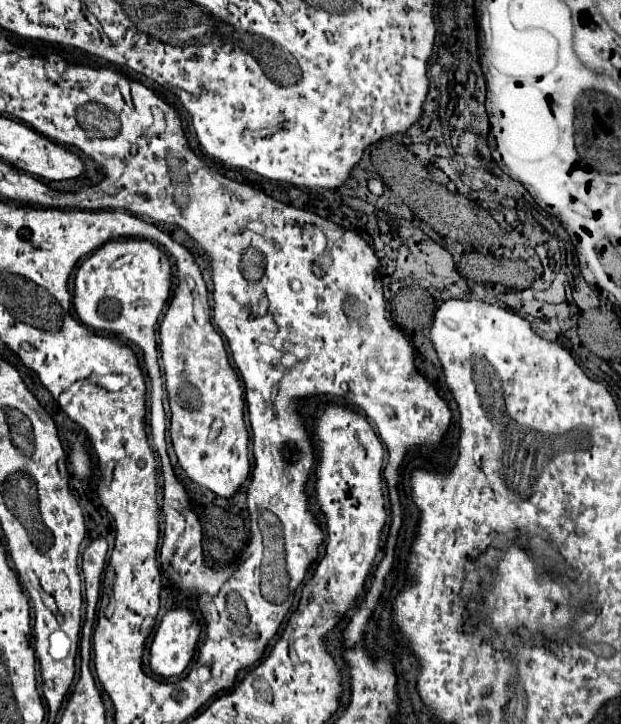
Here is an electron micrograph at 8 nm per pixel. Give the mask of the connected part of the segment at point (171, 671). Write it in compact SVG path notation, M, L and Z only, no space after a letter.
M170 609L150 645L150 669L158 677L180 675L194 657L200 623L190 609Z

